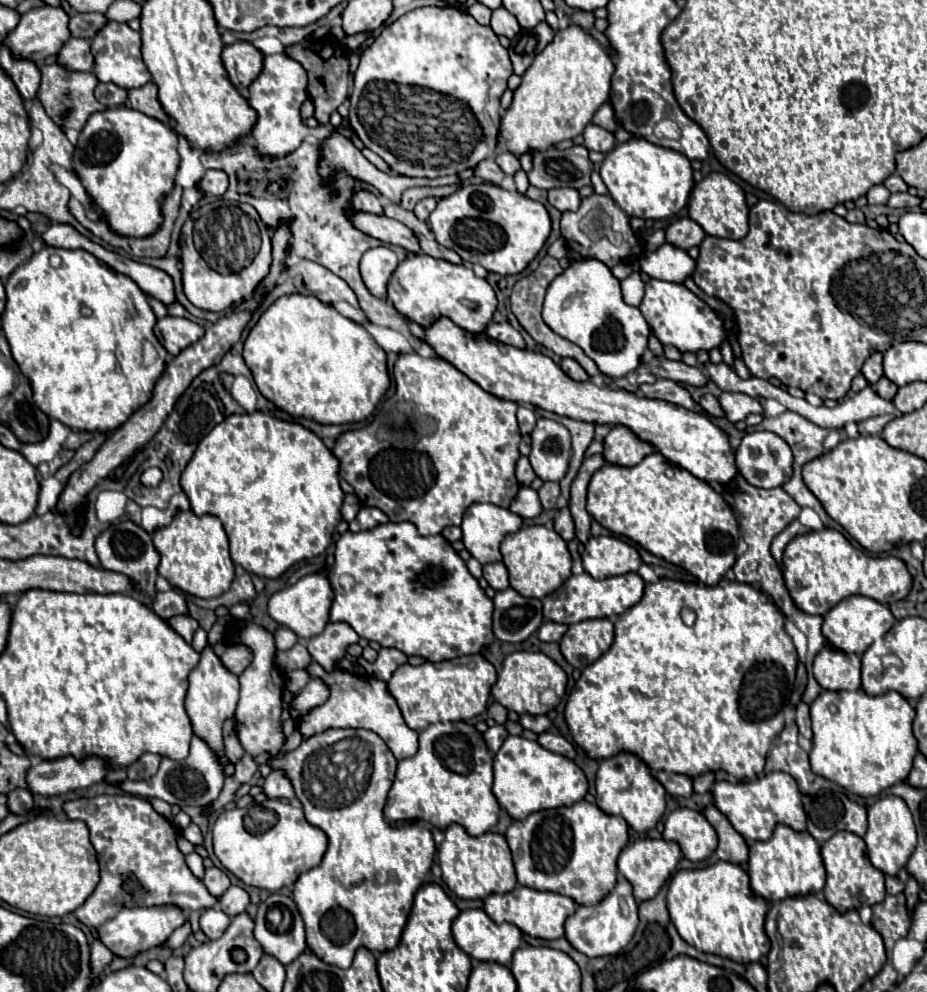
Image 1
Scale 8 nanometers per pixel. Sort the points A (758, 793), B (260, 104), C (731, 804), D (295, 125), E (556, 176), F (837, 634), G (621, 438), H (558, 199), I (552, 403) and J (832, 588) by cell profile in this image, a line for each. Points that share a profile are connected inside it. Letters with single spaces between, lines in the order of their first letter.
A C
B D
E
F
G
H
I
J

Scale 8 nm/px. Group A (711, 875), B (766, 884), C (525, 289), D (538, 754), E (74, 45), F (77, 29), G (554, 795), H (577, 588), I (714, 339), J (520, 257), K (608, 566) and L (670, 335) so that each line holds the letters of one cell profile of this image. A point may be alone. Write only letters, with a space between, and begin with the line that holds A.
A
B
C
D G
E
F
H
I L
J
K

